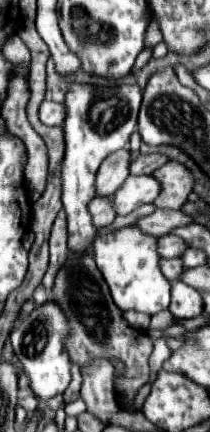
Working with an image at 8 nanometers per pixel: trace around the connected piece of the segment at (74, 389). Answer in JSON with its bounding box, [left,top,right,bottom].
[63,362,82,404]

